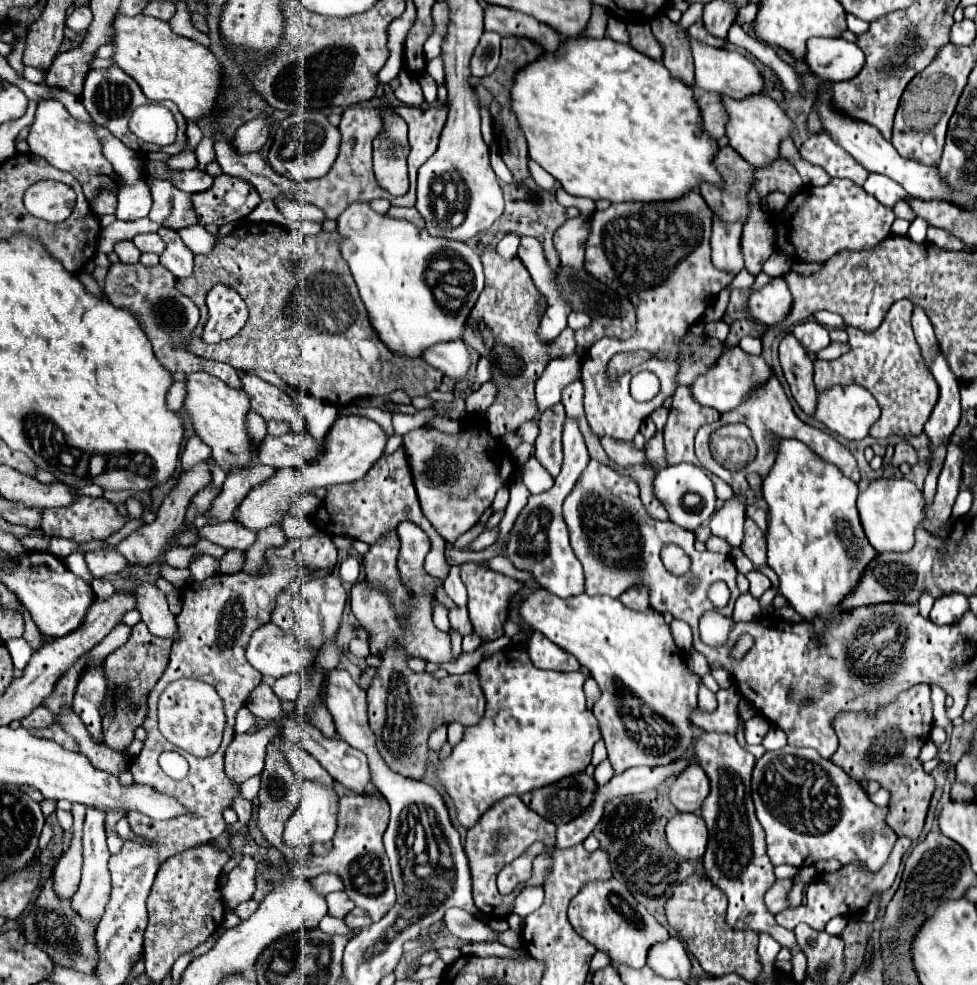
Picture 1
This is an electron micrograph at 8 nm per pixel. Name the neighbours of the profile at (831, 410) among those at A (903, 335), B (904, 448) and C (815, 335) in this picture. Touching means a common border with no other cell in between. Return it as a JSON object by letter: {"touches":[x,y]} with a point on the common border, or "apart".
{"A":{"touches":[867,390]},"B":"apart","C":"apart"}

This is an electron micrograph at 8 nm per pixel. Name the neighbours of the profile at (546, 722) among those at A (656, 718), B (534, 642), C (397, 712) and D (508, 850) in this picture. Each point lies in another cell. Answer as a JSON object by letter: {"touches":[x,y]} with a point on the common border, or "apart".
{"A":{"touches":[597,722]},"B":{"touches":[544,668]},"C":{"touches":[484,699]},"D":{"touches":[490,806]}}

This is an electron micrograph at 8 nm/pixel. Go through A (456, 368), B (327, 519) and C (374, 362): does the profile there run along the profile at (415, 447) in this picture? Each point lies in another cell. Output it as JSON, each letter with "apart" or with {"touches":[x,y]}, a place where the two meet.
{"A":"apart","B":{"touches":[418,498]},"C":"apart"}

